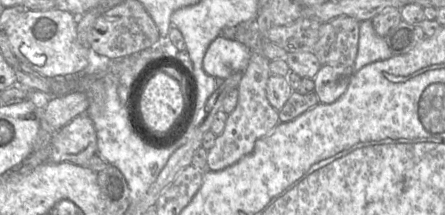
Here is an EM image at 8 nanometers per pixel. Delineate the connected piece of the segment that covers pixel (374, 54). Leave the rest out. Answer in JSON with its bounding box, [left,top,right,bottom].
[353,20,392,71]

